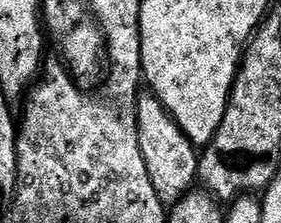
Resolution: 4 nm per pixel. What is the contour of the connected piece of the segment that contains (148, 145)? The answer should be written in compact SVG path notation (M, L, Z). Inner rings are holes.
M150 91L140 92L135 103L135 122L137 123L137 143L141 146L141 156L145 158L145 168L153 182L157 199L165 206L176 205L196 186L199 175L200 150L181 131L179 124L169 115L169 111Z

